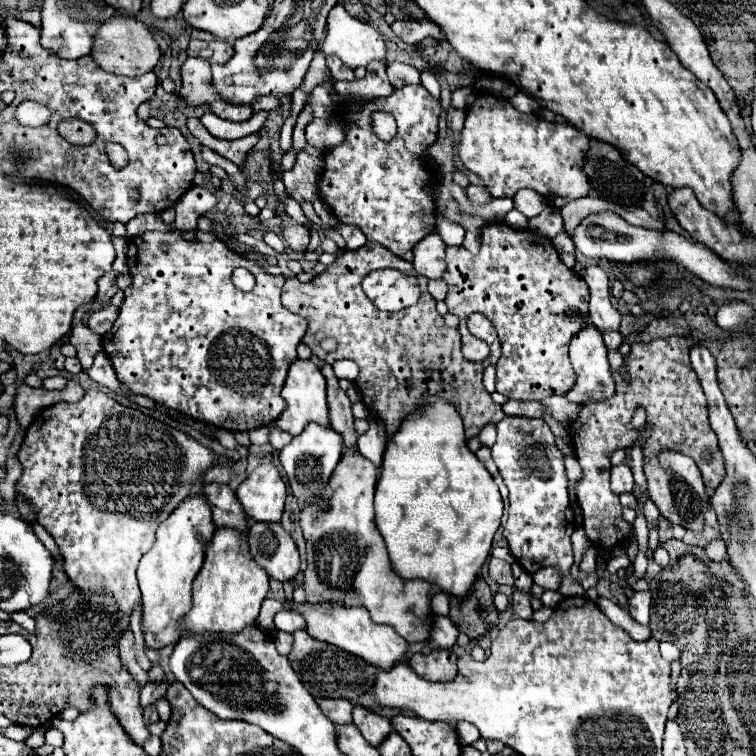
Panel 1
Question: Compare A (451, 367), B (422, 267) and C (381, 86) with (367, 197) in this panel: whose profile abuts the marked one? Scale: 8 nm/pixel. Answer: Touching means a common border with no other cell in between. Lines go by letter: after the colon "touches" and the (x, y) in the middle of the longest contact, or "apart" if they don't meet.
A: touches (389, 250)
B: touches (417, 243)
C: touches (380, 97)

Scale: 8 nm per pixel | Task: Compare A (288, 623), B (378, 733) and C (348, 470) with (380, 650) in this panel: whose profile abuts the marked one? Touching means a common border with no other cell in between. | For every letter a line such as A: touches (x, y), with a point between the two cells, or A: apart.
A: touches (298, 614)
B: apart
C: touches (368, 613)

